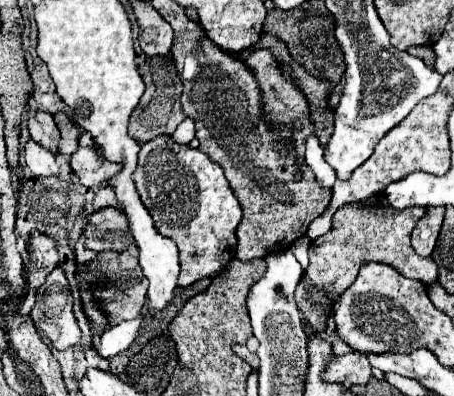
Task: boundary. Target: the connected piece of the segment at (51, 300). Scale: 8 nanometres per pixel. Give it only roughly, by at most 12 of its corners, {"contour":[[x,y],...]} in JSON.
{"contour":[[62,267],[38,287],[32,319],[56,349],[80,343]]}

